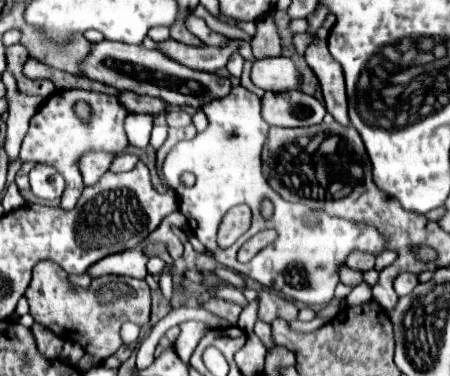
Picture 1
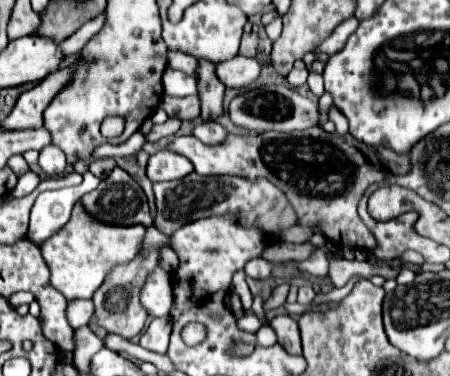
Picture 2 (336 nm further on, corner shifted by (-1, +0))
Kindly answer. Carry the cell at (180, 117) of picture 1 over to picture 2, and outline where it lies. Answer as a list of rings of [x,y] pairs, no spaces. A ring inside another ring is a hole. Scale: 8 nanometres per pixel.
[[[201,122],[193,130],[193,136],[205,144],[221,144],[227,138],[227,134],[229,132],[219,122],[207,122],[207,124]]]

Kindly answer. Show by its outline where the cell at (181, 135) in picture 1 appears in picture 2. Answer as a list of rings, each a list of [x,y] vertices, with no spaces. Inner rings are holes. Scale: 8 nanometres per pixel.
[[[159,150],[149,158],[147,164],[147,176],[151,182],[179,180],[191,172],[193,172],[193,164],[187,158],[177,156],[175,152],[169,150]]]

